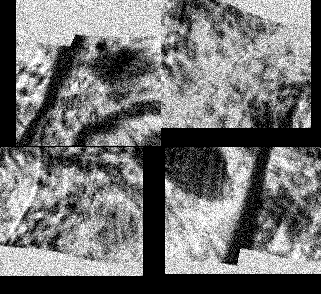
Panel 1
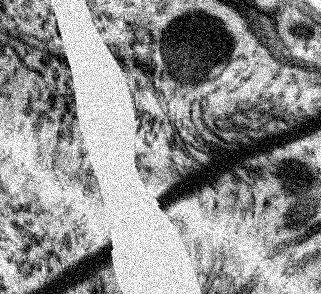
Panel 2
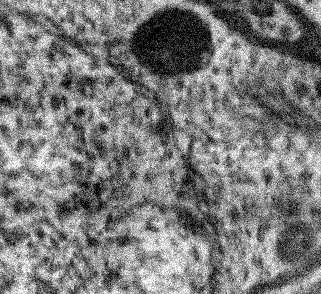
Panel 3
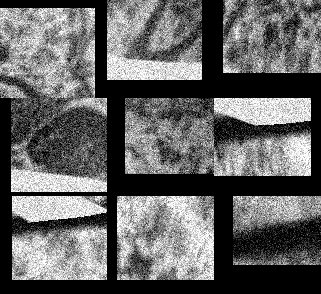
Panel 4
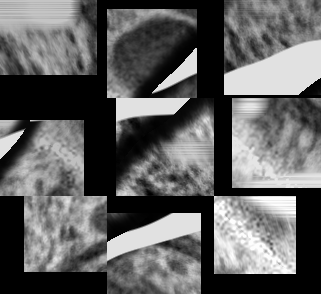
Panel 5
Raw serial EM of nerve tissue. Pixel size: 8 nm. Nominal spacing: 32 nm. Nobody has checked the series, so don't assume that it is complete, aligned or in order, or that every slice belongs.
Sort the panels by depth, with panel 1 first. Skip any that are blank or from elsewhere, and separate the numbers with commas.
1, 2, 3, 5, 4

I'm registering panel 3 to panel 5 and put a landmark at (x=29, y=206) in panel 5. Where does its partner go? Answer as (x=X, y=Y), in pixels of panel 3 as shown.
(x=226, y=237)

